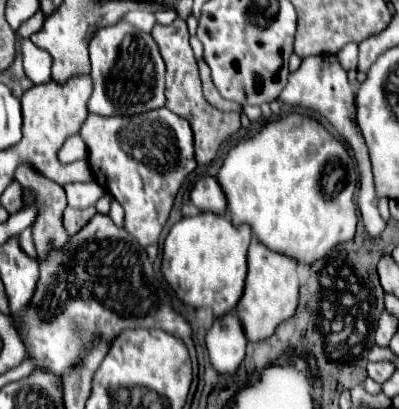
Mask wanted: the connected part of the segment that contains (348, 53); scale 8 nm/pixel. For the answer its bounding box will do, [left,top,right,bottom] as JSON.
[337,44,357,70]

